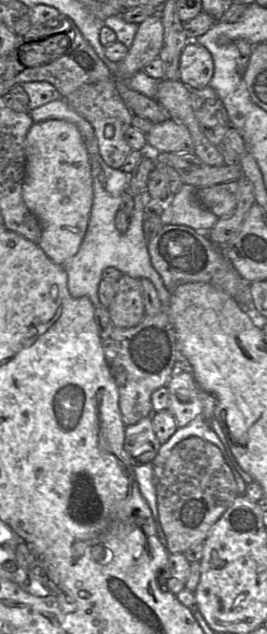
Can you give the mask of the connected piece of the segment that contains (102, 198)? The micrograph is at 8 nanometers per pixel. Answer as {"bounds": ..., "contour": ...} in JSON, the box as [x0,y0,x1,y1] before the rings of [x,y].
{"bounds":[29,99,171,309],"contour":[[[64,99],[49,102],[41,107],[31,110],[29,113],[34,123],[49,119],[64,120],[74,124],[81,133],[85,143],[89,163],[91,166],[93,204],[90,212],[88,227],[81,242],[78,252],[65,264],[67,274],[67,288],[74,298],[88,297],[95,307],[102,306],[98,297],[98,286],[102,279],[103,271],[108,267],[114,267],[123,274],[133,278],[149,279],[155,286],[163,309],[168,308],[171,300],[171,292],[166,289],[160,274],[153,267],[147,248],[147,241],[143,232],[145,219],[144,208],[151,199],[147,190],[138,195],[132,195],[134,209],[130,216],[128,230],[124,233],[118,231],[115,226],[115,215],[120,208],[122,194],[129,189],[130,174],[121,169],[109,167],[99,153],[97,139],[92,126],[77,112],[71,109]]]}

